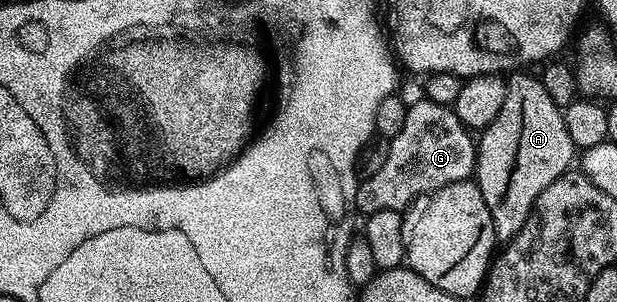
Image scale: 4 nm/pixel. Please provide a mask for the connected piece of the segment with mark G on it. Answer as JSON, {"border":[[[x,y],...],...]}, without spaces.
{"border":[[[426,100],[409,107],[407,121],[403,123],[399,136],[389,139],[387,164],[383,164],[383,168],[375,172],[375,176],[360,179],[355,206],[356,209],[361,209],[362,215],[365,216],[388,210],[404,212],[419,196],[435,192],[447,184],[470,181],[474,177],[476,168],[477,147],[474,135],[466,130],[452,106],[435,104]]]}

